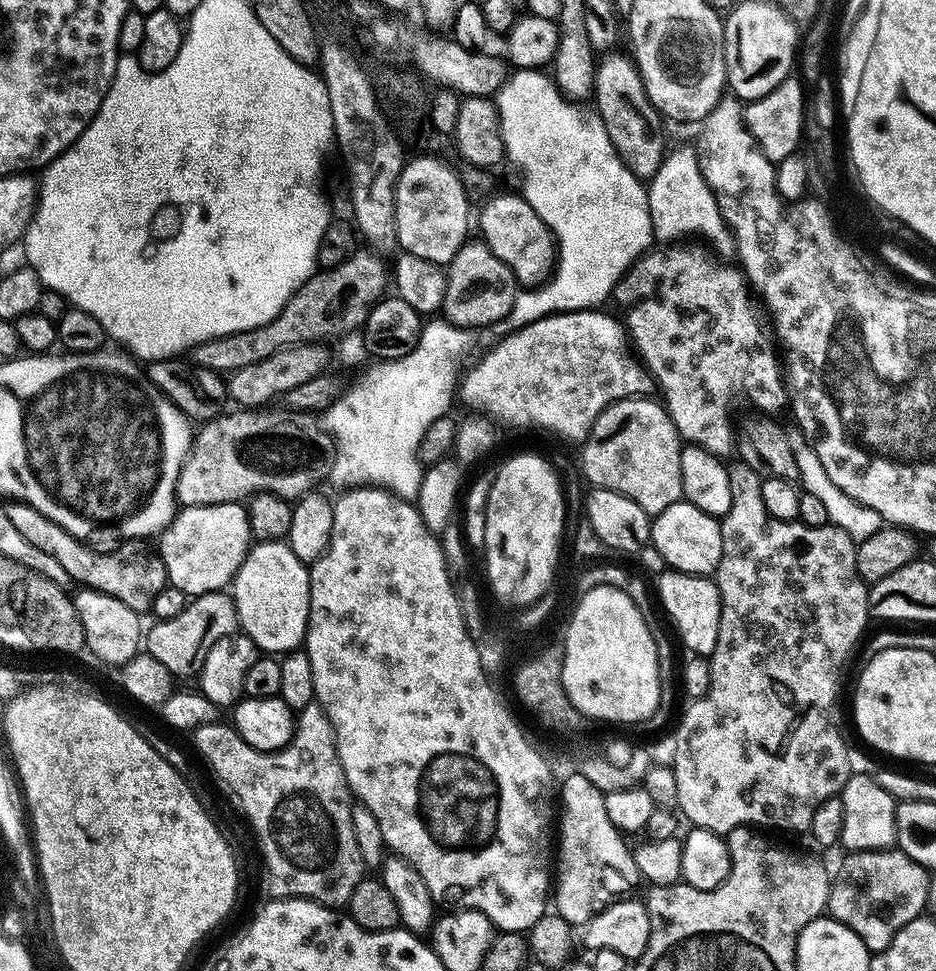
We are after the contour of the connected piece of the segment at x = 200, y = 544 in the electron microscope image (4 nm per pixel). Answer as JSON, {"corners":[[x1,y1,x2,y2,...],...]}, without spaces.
{"corners":[[237,502,181,507,176,517,159,533,159,540,158,551,166,566,169,585,191,598,227,589,236,577,238,566,242,566,254,537,248,521,248,509]]}

